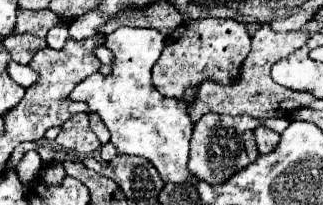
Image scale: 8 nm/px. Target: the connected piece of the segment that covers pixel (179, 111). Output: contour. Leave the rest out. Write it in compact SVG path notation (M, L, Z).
M119 27L107 35L107 47L113 51L115 61L111 75L95 73L81 81L71 93L69 101L85 101L89 111L97 113L111 133L111 143L119 155L137 155L153 163L163 183L189 183L187 173L189 139L191 139L191 117L187 117L187 105L193 101L197 89L189 89L183 101L163 97L153 81L151 69L163 51L163 35L157 29L135 29Z

